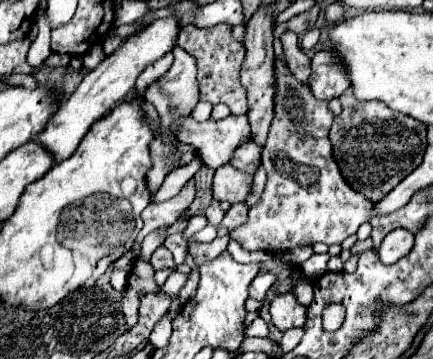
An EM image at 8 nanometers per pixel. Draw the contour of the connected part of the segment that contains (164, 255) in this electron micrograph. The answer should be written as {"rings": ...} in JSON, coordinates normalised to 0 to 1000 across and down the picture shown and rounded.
{"rings":[[[383,688],[360,694],[360,705],[351,710],[346,733],[351,733],[356,749],[402,749],[402,744],[406,744],[406,738],[402,738],[402,721],[397,721],[397,705],[393,705]]]}

